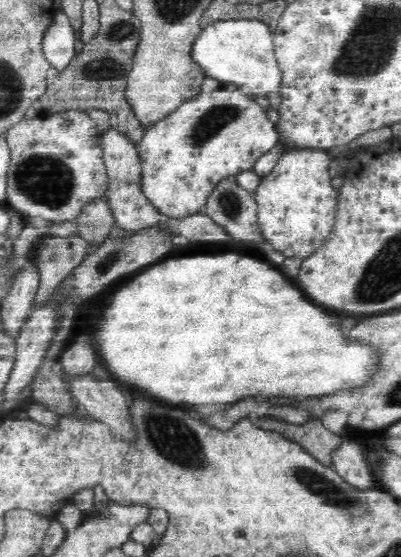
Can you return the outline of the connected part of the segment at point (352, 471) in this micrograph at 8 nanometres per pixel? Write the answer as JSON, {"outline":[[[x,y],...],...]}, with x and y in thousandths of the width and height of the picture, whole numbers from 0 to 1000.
{"outline":[[[880,788],[858,790],[848,803],[828,811],[825,838],[853,860],[893,878],[930,878],[940,865],[920,840],[910,803]]]}

